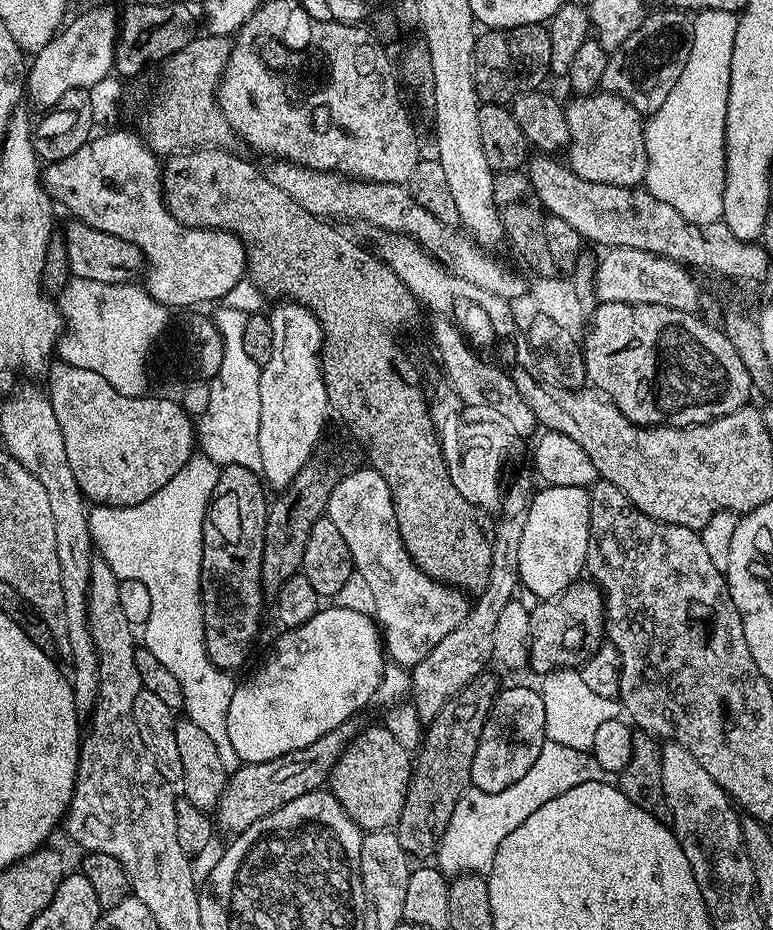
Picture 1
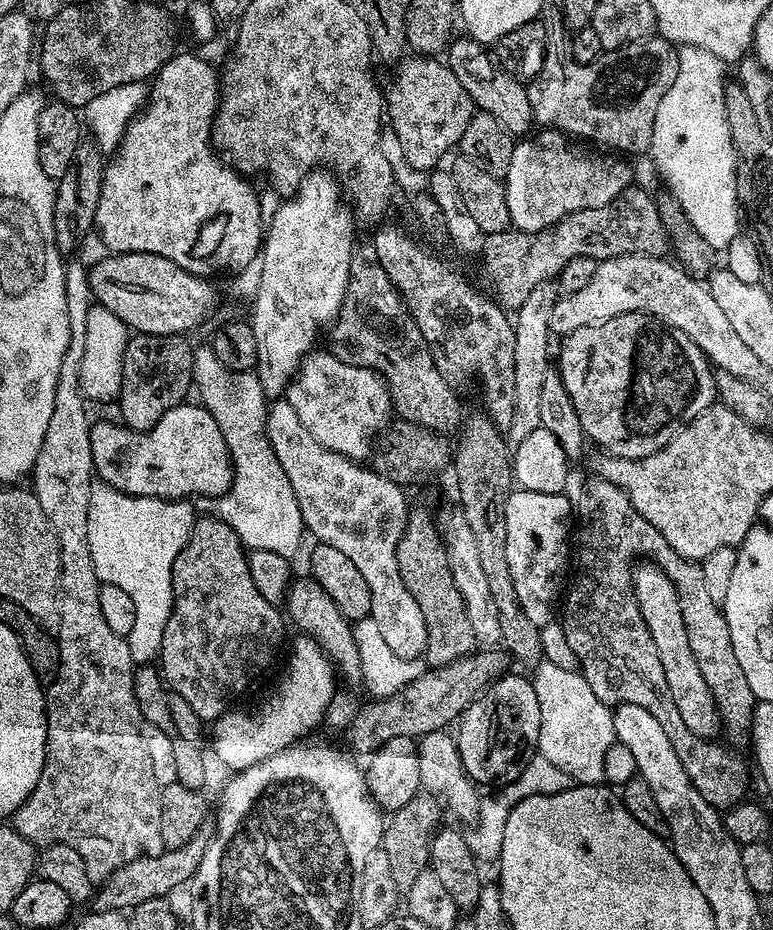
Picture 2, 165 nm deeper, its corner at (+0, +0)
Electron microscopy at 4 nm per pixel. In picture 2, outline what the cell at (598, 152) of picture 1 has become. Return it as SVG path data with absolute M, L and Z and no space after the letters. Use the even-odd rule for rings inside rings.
M540 130L537 136L531 136L516 140L514 154L510 154L510 166L502 176L511 227L515 231L540 232L543 228L549 228L551 224L556 224L562 218L566 218L572 212L615 204L617 198L633 183L631 166L624 161L627 159L619 155L593 150L569 138L560 130Z

